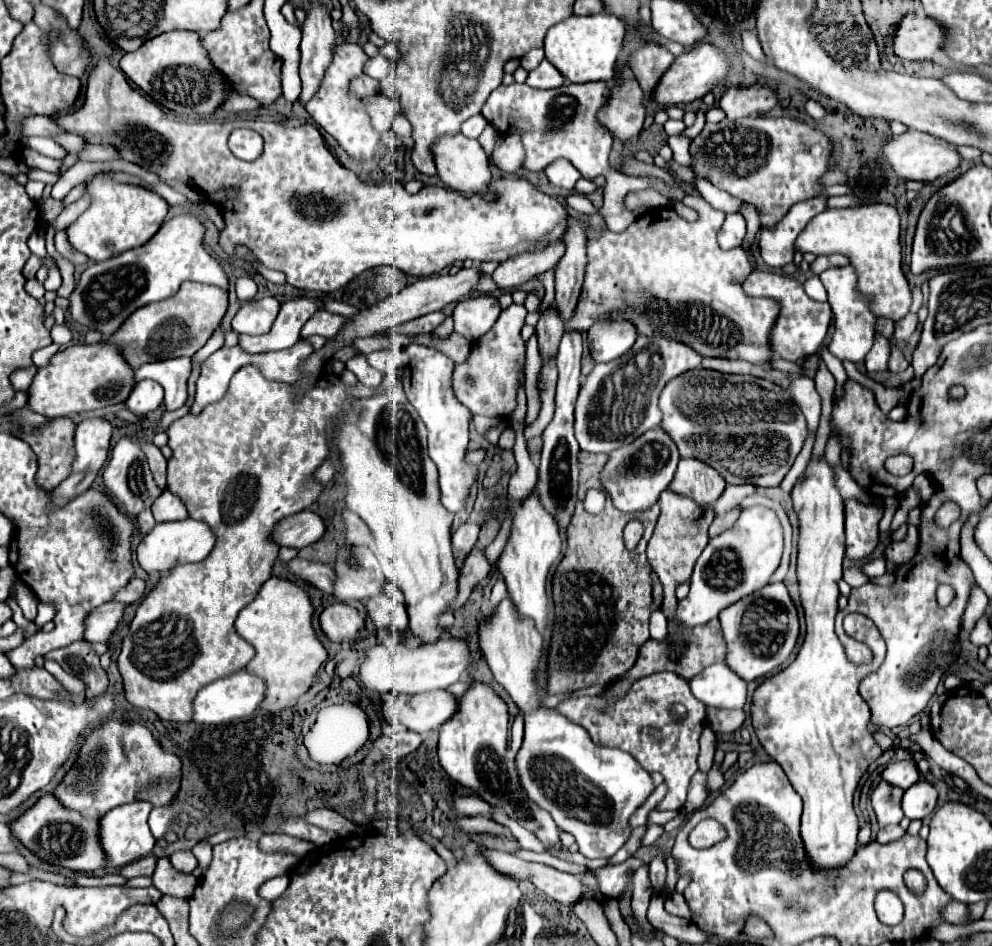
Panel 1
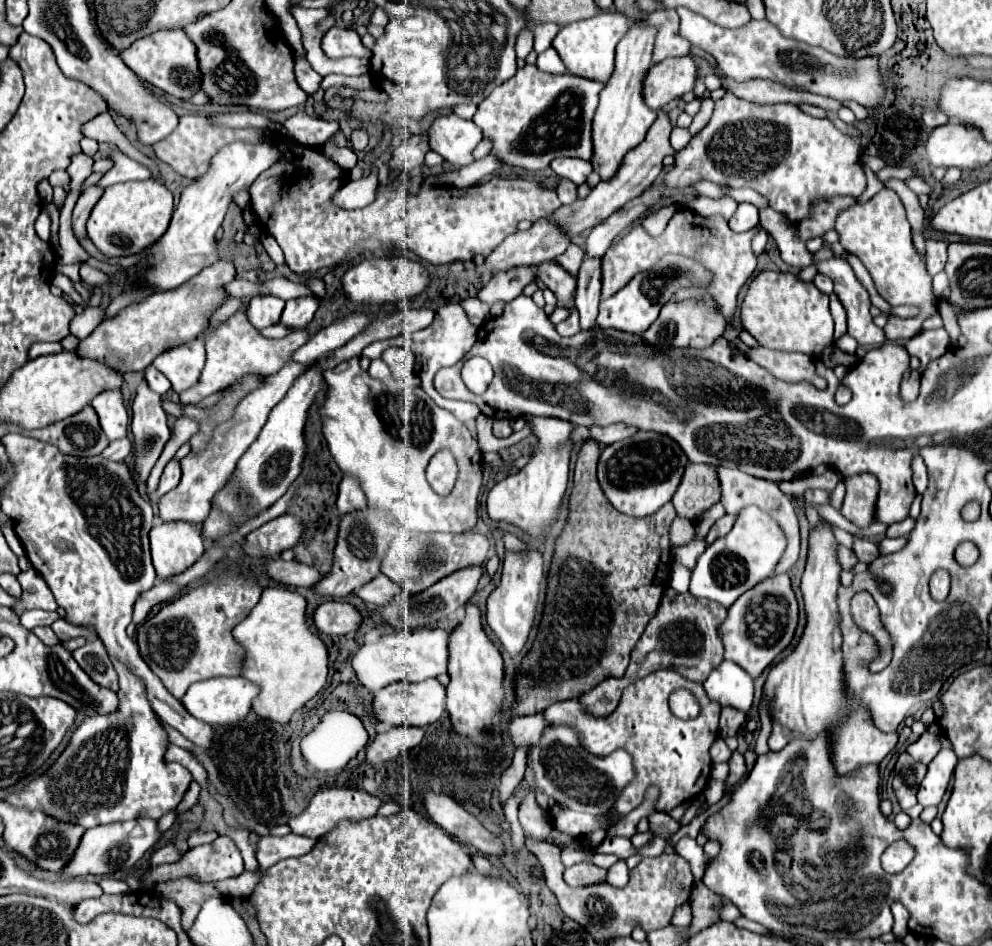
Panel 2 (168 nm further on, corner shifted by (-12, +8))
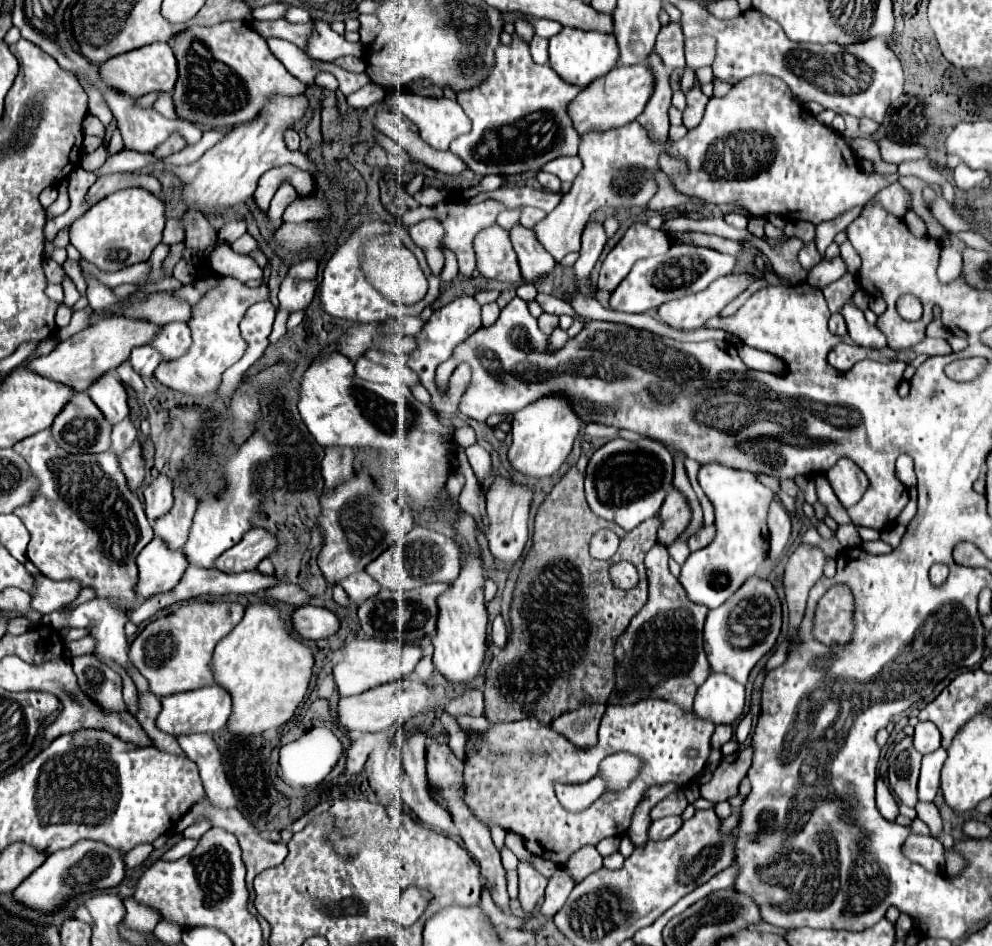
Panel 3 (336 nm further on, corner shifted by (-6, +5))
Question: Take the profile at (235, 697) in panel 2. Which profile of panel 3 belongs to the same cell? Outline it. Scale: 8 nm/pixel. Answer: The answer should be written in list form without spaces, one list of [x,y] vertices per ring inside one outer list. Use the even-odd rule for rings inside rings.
[[[210,685],[178,695],[170,695],[162,699],[162,713],[158,715],[158,727],[174,737],[190,735],[190,733],[216,733],[226,729],[228,719],[232,715],[232,697],[220,685]]]

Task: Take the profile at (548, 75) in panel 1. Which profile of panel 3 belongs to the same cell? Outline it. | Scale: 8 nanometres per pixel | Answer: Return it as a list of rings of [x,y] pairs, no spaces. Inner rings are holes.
[[[534,37],[532,43],[530,43],[530,53],[532,53],[532,59],[540,65],[546,65],[548,63],[548,39],[540,39],[540,37]]]

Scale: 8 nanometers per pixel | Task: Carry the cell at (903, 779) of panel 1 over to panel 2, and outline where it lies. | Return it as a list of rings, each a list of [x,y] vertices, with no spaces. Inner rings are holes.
[[[926,728],[926,730],[924,730],[924,734],[922,734],[914,744],[910,744],[910,746],[908,746],[910,756],[912,756],[914,760],[918,760],[918,762],[928,764],[928,762],[938,754],[938,750],[942,748],[942,744],[938,742],[938,738],[940,738],[940,736],[942,736],[942,732],[934,734],[934,732],[930,732],[930,730]]]

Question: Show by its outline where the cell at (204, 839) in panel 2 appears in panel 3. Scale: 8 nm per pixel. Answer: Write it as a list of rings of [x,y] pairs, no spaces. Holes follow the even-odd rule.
[[[202,821],[202,823],[194,823],[192,827],[184,829],[184,837],[190,837],[190,839],[196,839],[196,841],[198,841],[208,829],[210,829],[210,823],[206,823],[206,821]]]

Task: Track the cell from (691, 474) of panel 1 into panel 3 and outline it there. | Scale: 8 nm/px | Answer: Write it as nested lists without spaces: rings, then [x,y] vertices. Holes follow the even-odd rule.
[[[672,489],[664,499],[660,517],[662,527],[658,531],[658,543],[670,545],[692,521],[692,509],[688,505],[688,499],[678,489]]]

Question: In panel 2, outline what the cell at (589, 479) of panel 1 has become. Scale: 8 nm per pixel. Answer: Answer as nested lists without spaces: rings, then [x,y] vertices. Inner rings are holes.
[[[588,440],[578,454],[574,486],[568,502],[568,518],[562,534],[556,538],[554,556],[548,570],[544,614],[540,618],[532,648],[522,658],[520,670],[512,678],[516,694],[516,704],[512,706],[514,716],[538,714],[554,702],[582,696],[606,678],[622,678],[628,668],[630,652],[640,640],[640,634],[644,632],[650,618],[656,614],[658,602],[670,582],[672,558],[668,524],[672,524],[676,518],[674,506],[668,502],[664,508],[644,518],[632,518],[616,512],[604,498],[604,492],[596,480],[598,456],[600,448],[594,440]]]

